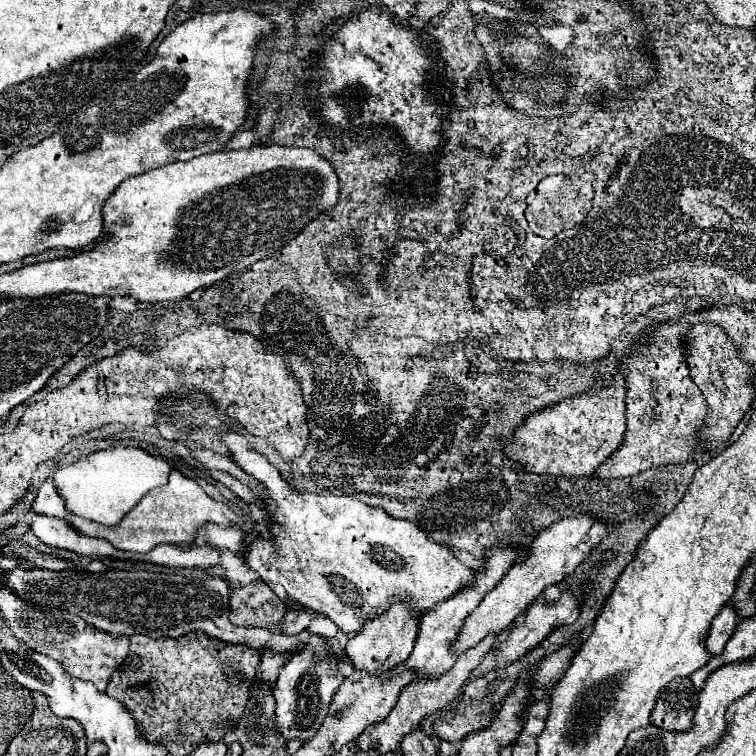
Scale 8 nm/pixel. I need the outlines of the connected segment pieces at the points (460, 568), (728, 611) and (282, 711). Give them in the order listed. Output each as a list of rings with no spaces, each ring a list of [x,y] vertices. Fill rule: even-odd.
[[[222,431],[222,441],[228,445],[238,465],[266,487],[264,509],[272,517],[270,531],[274,539],[256,539],[254,543],[250,543],[250,551],[244,559],[246,565],[254,569],[264,583],[280,583],[290,599],[334,621],[348,637],[360,633],[364,623],[372,619],[372,615],[378,617],[386,613],[390,605],[396,601],[410,603],[420,613],[426,613],[436,603],[450,599],[474,581],[474,571],[466,567],[458,557],[454,557],[450,547],[426,537],[426,533],[412,521],[394,519],[386,511],[368,507],[362,501],[348,495],[326,497],[298,493],[282,481],[280,473],[266,461],[264,455],[246,447],[244,437],[240,437],[234,431]]]
[[[728,605],[724,607],[712,621],[710,625],[710,633],[708,633],[708,639],[706,639],[706,649],[712,657],[718,657],[722,655],[724,651],[724,645],[728,643],[728,639],[732,637],[734,629],[736,629],[736,623],[738,623],[738,615],[736,611]]]
[[[310,635],[306,649],[292,653],[286,665],[280,669],[280,677],[272,691],[276,699],[276,721],[274,723],[276,723],[276,733],[282,735],[286,741],[300,739],[302,743],[306,743],[320,729],[334,693],[344,681],[344,677],[338,673],[336,663],[338,661],[328,655],[324,637]]]

